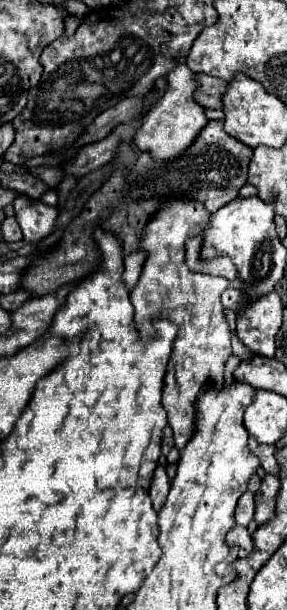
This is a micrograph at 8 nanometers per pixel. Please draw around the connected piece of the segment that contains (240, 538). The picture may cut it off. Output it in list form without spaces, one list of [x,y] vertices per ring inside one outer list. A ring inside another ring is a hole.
[[[236,525],[236,527],[228,533],[226,539],[228,539],[228,543],[240,547],[238,557],[246,557],[246,555],[250,555],[250,553],[254,551],[254,541],[252,541],[250,533],[246,531],[246,527],[238,527],[238,525]]]

